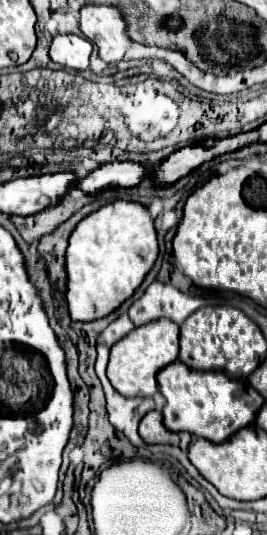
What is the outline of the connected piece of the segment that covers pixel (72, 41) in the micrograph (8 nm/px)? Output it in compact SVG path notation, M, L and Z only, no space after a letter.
M74 33L56 35L50 45L50 59L62 67L84 71L92 53L92 43Z

